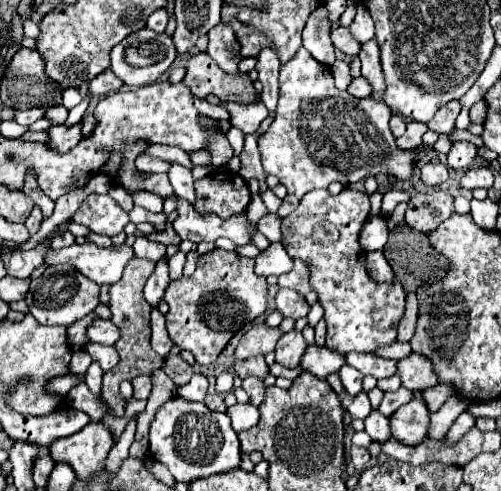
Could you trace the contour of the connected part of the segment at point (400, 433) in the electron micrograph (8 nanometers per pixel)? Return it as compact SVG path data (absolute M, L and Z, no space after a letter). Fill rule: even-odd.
M412 399L390 417L390 429L394 433L394 439L404 445L422 443L426 439L428 427L430 427L430 409L420 399Z

